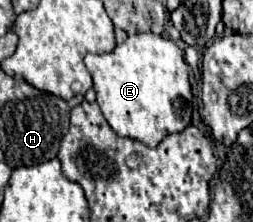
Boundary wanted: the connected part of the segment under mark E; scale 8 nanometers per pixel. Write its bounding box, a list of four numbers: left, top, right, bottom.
[85,33,191,147]

